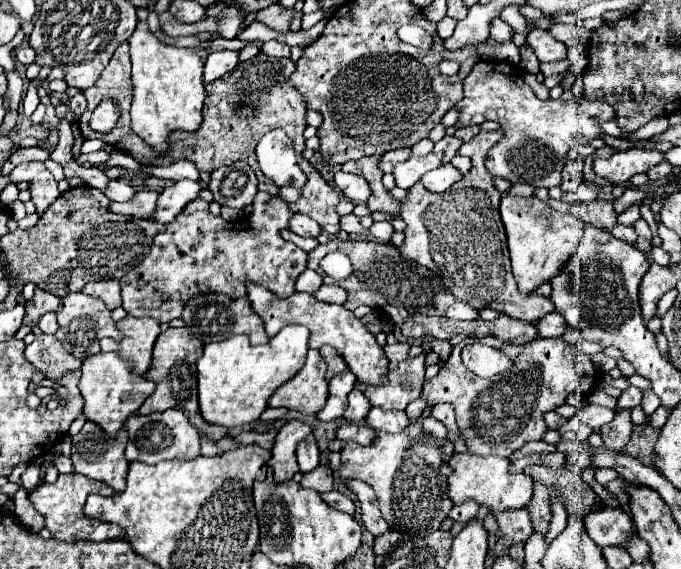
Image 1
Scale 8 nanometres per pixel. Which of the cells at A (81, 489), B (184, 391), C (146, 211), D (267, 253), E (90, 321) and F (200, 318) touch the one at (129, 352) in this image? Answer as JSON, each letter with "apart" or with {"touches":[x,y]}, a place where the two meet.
{"A":"apart","B":{"touches":[152,353]},"C":"apart","D":{"touches":[144,316]},"E":{"touches":[102,339]},"F":"apart"}

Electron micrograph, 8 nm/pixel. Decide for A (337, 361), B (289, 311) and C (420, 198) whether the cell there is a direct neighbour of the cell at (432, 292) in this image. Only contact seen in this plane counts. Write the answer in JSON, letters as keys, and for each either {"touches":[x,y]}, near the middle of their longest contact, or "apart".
{"A":"apart","B":{"touches":[348,308]},"C":{"touches":[439,277]}}

